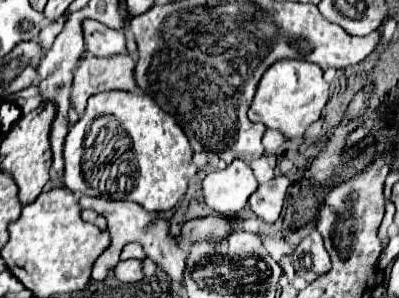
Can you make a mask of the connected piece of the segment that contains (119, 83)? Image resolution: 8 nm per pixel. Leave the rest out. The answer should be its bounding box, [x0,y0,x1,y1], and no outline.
[71,54,135,116]

